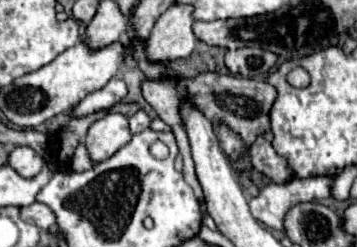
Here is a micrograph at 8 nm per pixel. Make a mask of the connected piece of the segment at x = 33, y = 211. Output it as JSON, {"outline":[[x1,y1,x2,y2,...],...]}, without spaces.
{"outline":[[34,202,30,206,22,206,20,208,20,218,28,224,34,224,38,228,52,228,56,224,56,218,54,214,50,212,50,208,46,204,40,204,40,202]]}

